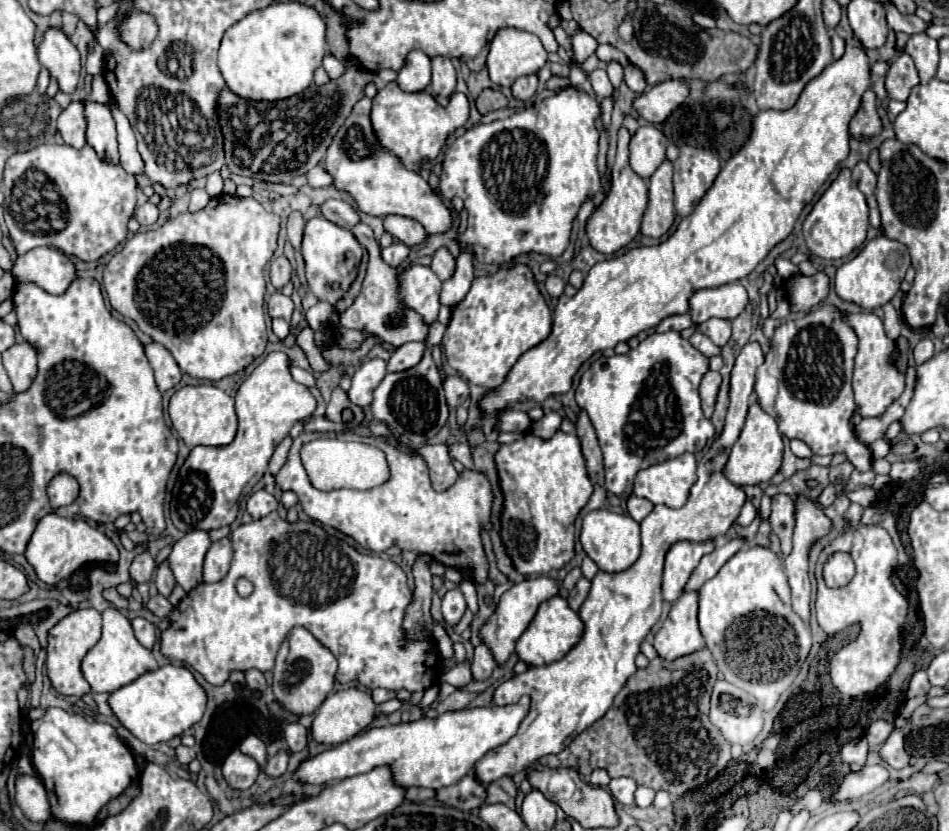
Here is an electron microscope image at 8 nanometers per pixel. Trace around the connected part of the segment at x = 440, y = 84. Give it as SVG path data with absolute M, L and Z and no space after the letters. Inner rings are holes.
M437 56L431 60L431 64L433 64L433 80L431 80L433 92L449 98L455 90L455 82L457 82L457 74L455 74L451 60L445 56Z

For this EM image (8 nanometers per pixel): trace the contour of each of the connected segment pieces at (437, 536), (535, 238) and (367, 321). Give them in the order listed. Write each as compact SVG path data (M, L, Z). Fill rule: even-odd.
M301 432L293 440L287 464L275 474L275 484L281 490L293 490L307 516L321 524L341 530L343 534L355 538L367 550L385 552L391 546L399 546L401 550L411 550L417 556L431 556L443 566L469 572L473 584L487 582L489 562L485 558L481 530L485 532L491 530L493 494L491 482L483 472L465 468L451 488L447 488L445 492L435 492L429 482L427 464L417 452L401 450L379 436L363 438L355 432L329 432L329 434ZM321 436L339 440L357 440L381 448L387 454L391 466L391 482L385 482L371 490L353 490L353 488L341 488L331 492L317 490L301 464L299 448L301 444Z
M563 88L551 98L521 110L507 120L477 124L445 150L439 176L441 196L459 196L465 202L469 222L467 230L457 236L459 248L471 248L481 264L503 266L519 254L547 254L559 256L569 246L573 220L585 200L591 200L601 190L601 176L597 172L599 130L595 126L601 114L599 104L579 90Z
M359 222L351 228L351 232L355 234L355 238L361 242L361 246L367 248L369 252L369 266L367 266L367 276L363 280L363 288L359 298L353 302L353 306L341 314L341 326L343 328L357 328L357 330L369 330L377 336L381 336L383 340L389 340L393 344L405 344L405 342L413 342L413 340L427 340L427 326L421 324L421 316L417 316L417 312L413 312L411 308L405 308L397 296L399 284L397 284L397 272L395 268L389 268L383 260L381 260L381 250L379 244L373 236L373 230Z

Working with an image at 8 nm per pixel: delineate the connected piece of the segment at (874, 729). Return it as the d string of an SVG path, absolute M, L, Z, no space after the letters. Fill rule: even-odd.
M885 720L873 722L873 724L869 726L869 730L867 730L867 740L869 740L869 744L875 746L875 744L885 742L885 740L889 738L891 730L893 730L893 724L889 724L889 722L885 722Z

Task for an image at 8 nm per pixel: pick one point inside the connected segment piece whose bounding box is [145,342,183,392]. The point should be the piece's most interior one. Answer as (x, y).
(167, 373)

